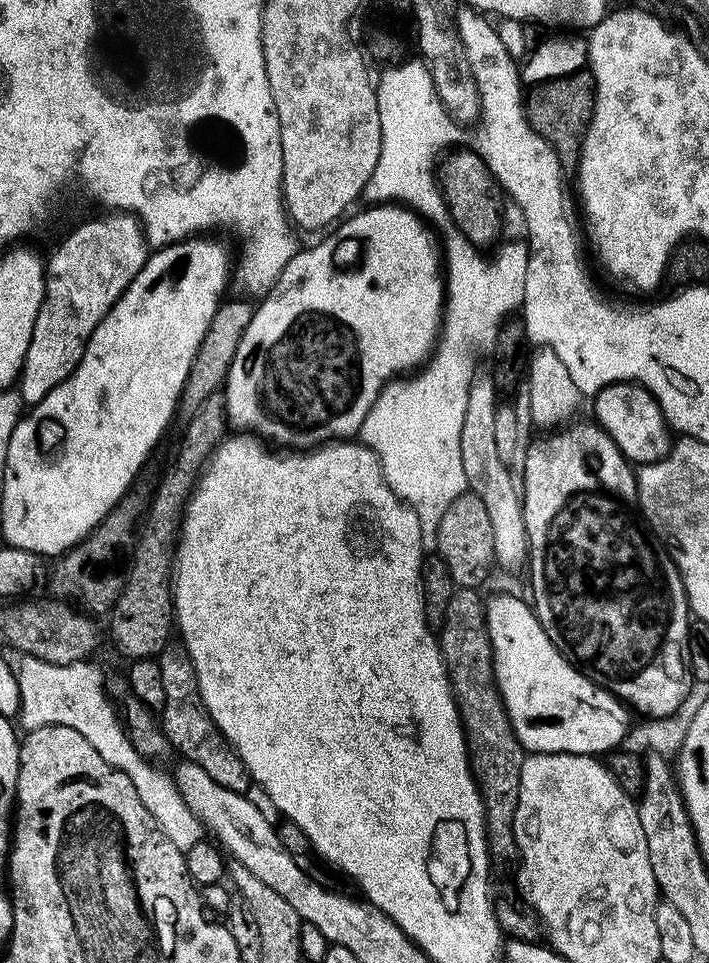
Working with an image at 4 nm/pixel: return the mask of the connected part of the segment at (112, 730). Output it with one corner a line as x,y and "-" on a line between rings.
24,656
16,672
16,681
20,687
19,727
24,730
41,728
47,724
70,726
110,762
122,774
134,782
134,790
138,790
138,798
150,810
150,814
158,822
158,826
178,846
180,852
188,852
194,842
205,839
206,829
200,819
186,806
182,794
176,788
173,777
164,772
155,772
149,761
141,756
140,751
132,745
125,725
112,713
112,704
104,693
104,676
90,662
78,664
51,664
33,656

